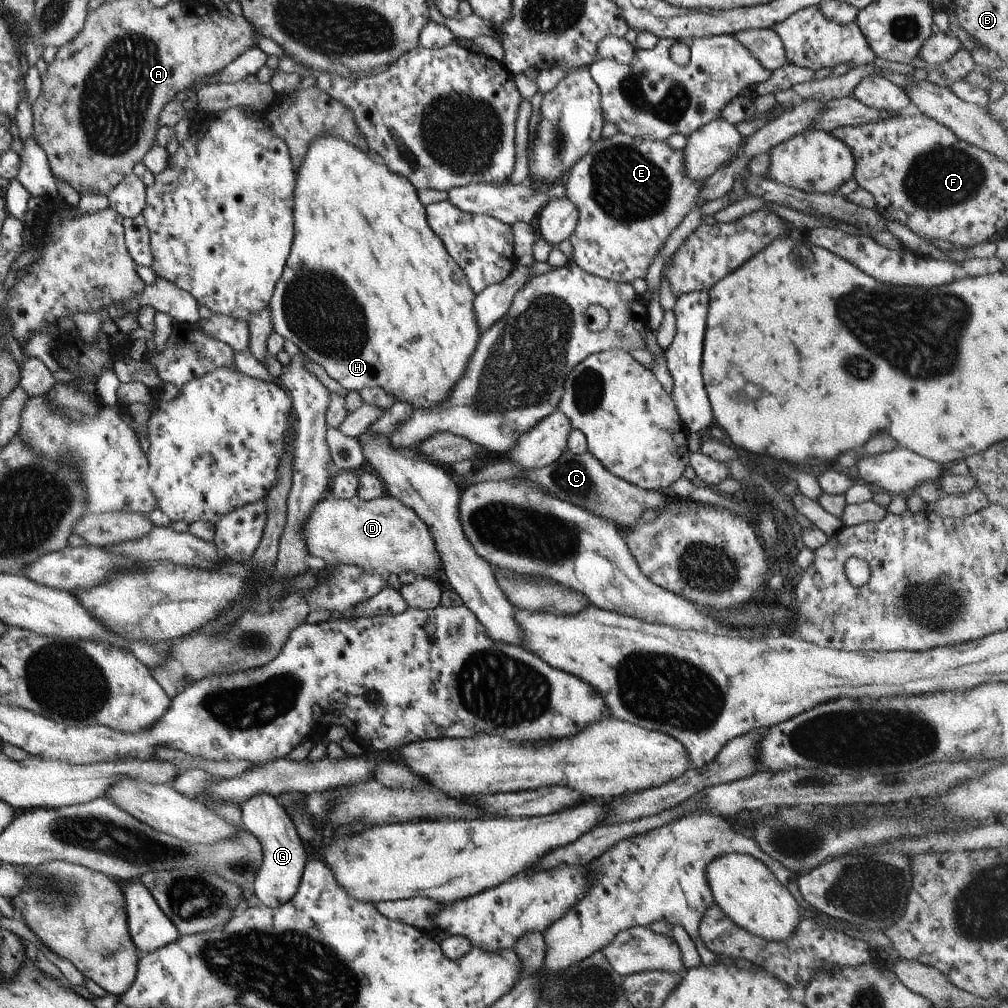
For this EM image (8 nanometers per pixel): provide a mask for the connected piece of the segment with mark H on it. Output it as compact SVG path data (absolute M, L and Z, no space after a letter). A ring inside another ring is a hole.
M337 137L313 139L294 175L292 241L281 276L275 283L267 306L270 308L273 331L282 336L283 340L293 342L304 356L319 364L327 376L343 388L359 392L364 388L379 387L389 393L395 402L407 402L415 411L436 407L448 399L453 385L465 372L480 335L472 305L475 294L470 289L464 272L447 254L443 243L426 223L426 212L416 191L405 177L391 172L371 152L364 153Z

